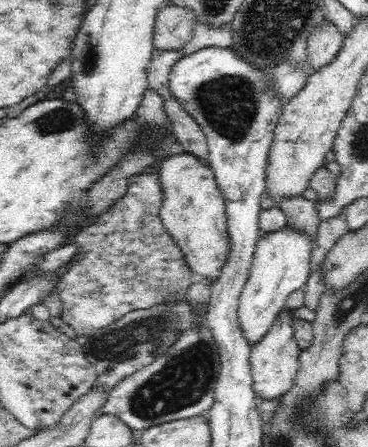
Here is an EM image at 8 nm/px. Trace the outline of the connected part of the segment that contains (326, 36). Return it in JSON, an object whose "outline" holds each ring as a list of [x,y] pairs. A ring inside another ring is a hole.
{"outline":[[[328,19],[307,37],[307,56],[311,72],[317,72],[335,60],[346,38]]]}

